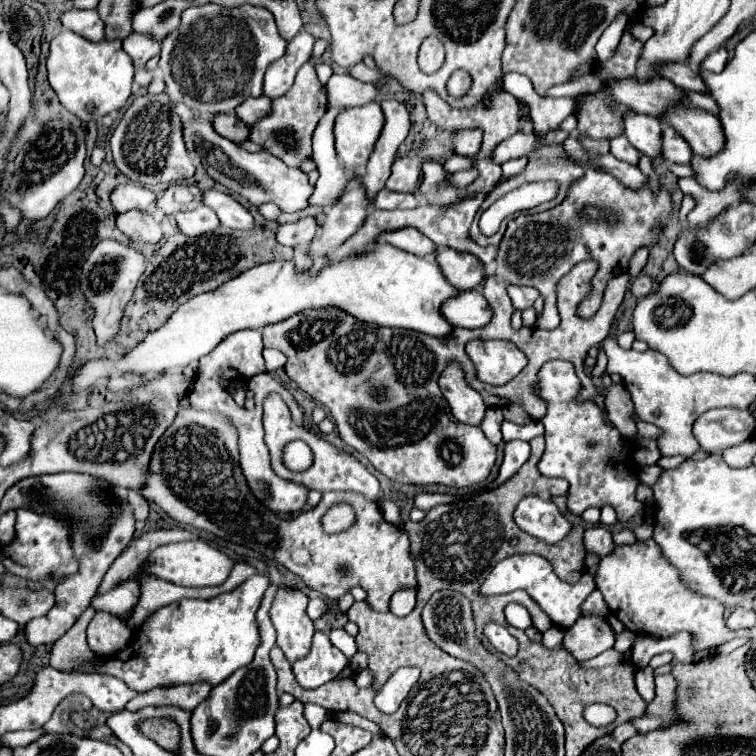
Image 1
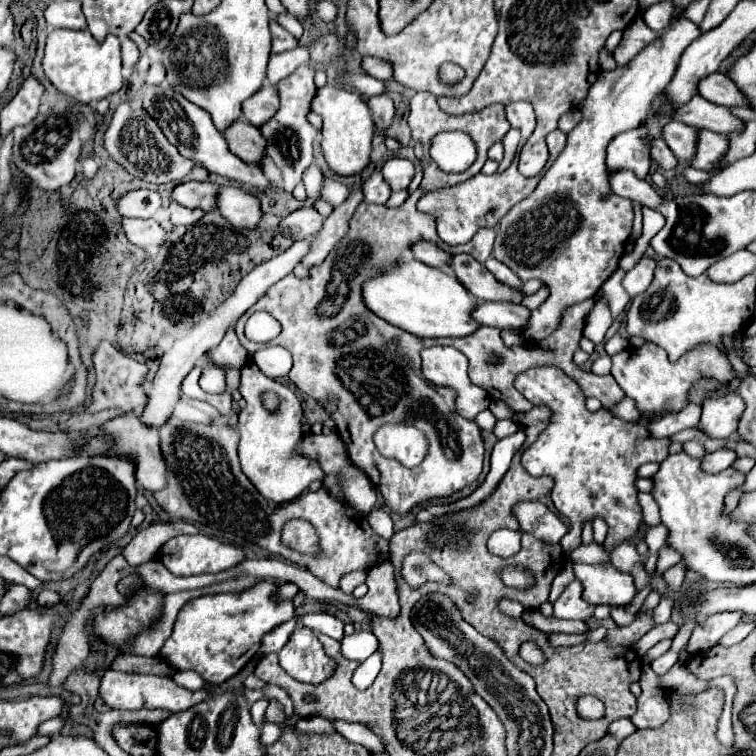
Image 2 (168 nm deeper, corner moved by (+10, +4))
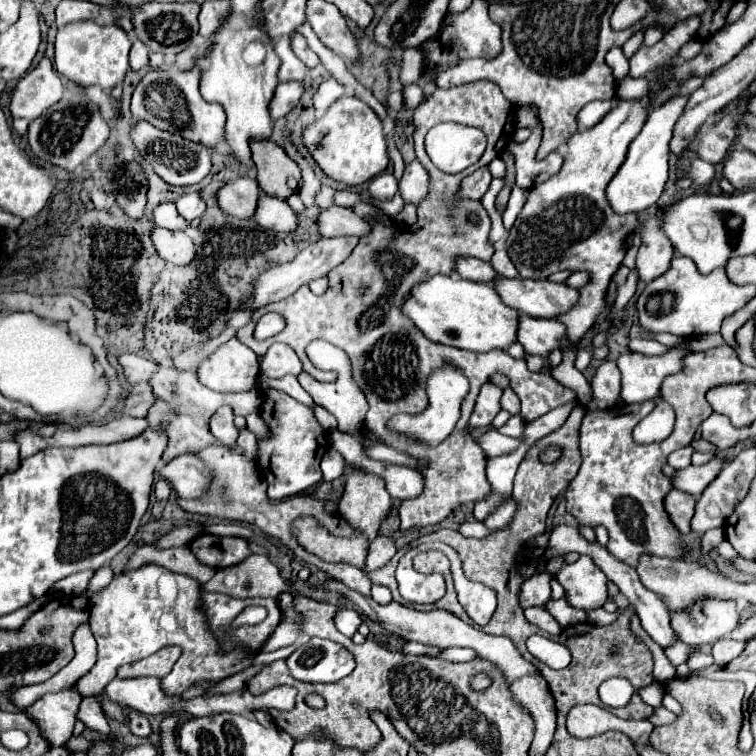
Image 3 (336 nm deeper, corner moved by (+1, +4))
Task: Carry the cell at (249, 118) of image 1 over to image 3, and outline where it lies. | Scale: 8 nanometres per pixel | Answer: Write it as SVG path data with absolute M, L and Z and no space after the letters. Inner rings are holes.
M284 82L278 84L272 100L270 100L270 118L276 122L278 118L284 118L298 102L302 96L302 84L300 82Z

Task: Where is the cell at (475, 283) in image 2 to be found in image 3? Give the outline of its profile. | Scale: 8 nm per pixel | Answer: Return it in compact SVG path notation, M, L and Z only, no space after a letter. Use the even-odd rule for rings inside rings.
M498 276L492 286L506 306L534 318L556 318L568 312L578 300L578 290L548 280Z

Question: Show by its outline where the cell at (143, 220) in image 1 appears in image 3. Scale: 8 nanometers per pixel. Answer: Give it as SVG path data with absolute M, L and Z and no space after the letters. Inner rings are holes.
M154 226L150 238L158 254L172 264L188 264L194 258L192 238L188 238L184 232L170 232Z

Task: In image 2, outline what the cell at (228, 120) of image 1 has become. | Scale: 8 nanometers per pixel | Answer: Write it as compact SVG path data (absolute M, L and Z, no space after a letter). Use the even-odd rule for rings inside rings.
M237 120L237 122L233 122L233 126L229 126L229 130L223 132L223 136L229 144L229 150L235 156L239 156L241 160L261 164L261 160L265 158L263 136L257 126Z

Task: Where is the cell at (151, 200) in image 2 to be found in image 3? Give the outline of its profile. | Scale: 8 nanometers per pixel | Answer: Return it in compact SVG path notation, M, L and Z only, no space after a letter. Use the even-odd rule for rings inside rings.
M162 202L154 208L154 224L168 230L184 230L186 220L178 214L176 206L170 202Z

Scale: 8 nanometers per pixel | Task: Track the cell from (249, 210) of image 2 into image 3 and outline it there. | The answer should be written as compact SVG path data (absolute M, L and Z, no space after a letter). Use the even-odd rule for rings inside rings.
M266 192L260 194L258 198L258 206L256 212L252 216L252 220L262 226L262 228L270 228L276 232L288 232L296 228L296 214L294 210L286 204L286 200L268 196Z

